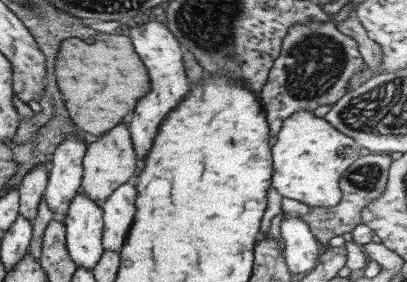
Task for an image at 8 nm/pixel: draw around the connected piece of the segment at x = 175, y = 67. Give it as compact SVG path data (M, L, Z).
M144 20L139 24L131 24L128 36L131 44L133 44L133 50L137 52L139 60L147 68L147 76L149 76L149 84L151 84L149 94L145 94L145 98L141 98L137 102L137 106L131 114L131 120L129 120L129 128L127 128L131 136L133 150L135 150L138 171L142 166L143 158L147 156L147 152L153 144L153 138L157 136L159 124L187 96L189 82L181 61L183 50L175 36L169 32L165 25L157 21Z

